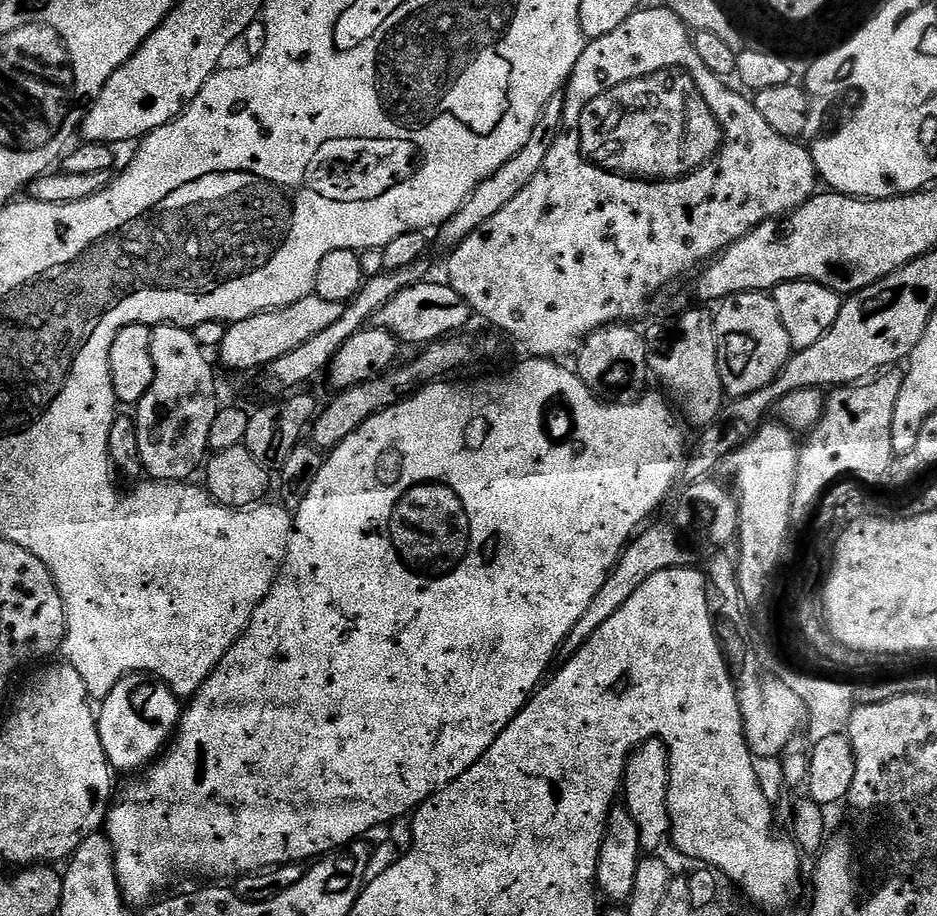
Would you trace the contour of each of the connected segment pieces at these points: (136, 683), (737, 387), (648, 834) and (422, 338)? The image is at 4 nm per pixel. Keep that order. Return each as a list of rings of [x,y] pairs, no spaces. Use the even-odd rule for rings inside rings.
[[[147,674],[123,676],[98,708],[100,741],[109,765],[117,773],[136,774],[147,769],[176,735],[181,715],[181,701],[167,684]]]
[[[743,292],[719,301],[714,312],[714,334],[718,346],[718,370],[729,397],[762,390],[786,366],[793,354],[790,334],[782,326],[775,299],[767,292]]]
[[[648,740],[639,744],[632,757],[626,762],[622,785],[622,804],[627,808],[634,826],[640,835],[640,847],[645,853],[656,854],[669,839],[672,831],[670,822],[670,785],[672,769],[668,763],[668,747],[662,740]]]
[[[421,282],[411,284],[406,290],[394,294],[374,313],[374,324],[377,328],[385,328],[396,337],[401,345],[416,344],[415,346],[427,346],[436,340],[451,337],[459,328],[468,324],[468,319],[473,319],[474,313],[471,306],[452,289],[451,284],[428,284]]]

